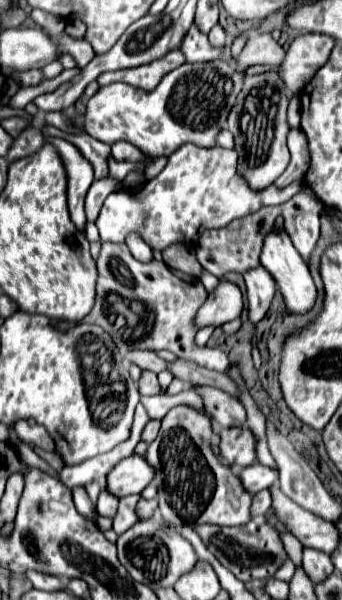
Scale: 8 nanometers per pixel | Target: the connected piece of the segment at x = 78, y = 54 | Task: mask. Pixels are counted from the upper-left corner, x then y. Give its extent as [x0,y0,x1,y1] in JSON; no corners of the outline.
[60,36,96,68]

